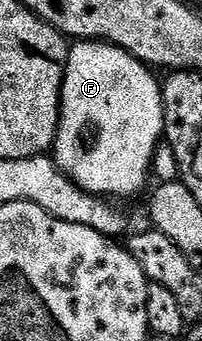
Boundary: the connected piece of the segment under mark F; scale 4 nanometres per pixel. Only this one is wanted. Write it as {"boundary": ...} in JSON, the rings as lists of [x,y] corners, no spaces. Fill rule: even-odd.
{"boundary":[[[79,41],[70,48],[53,158],[60,171],[68,175],[82,191],[100,197],[114,197],[116,200],[142,193],[143,186],[149,180],[151,158],[164,138],[167,125],[163,89],[154,74],[156,72],[148,64],[112,43]]]}

